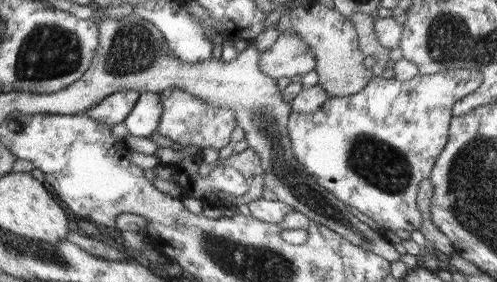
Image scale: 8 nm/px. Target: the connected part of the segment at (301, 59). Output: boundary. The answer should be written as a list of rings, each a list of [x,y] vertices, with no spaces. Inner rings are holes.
[[[282,32],[274,45],[259,58],[260,70],[275,81],[305,75],[316,68],[315,53],[295,32]]]

